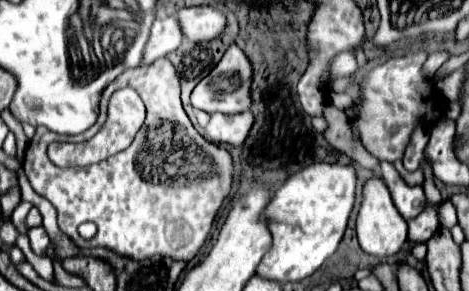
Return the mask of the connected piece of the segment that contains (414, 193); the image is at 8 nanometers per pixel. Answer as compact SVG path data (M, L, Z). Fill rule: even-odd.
M388 162L380 164L380 172L382 172L382 178L384 178L384 182L392 194L392 200L394 200L398 212L402 214L402 218L412 220L414 216L418 216L422 212L422 206L426 204L422 186L408 186L400 178L396 168Z

